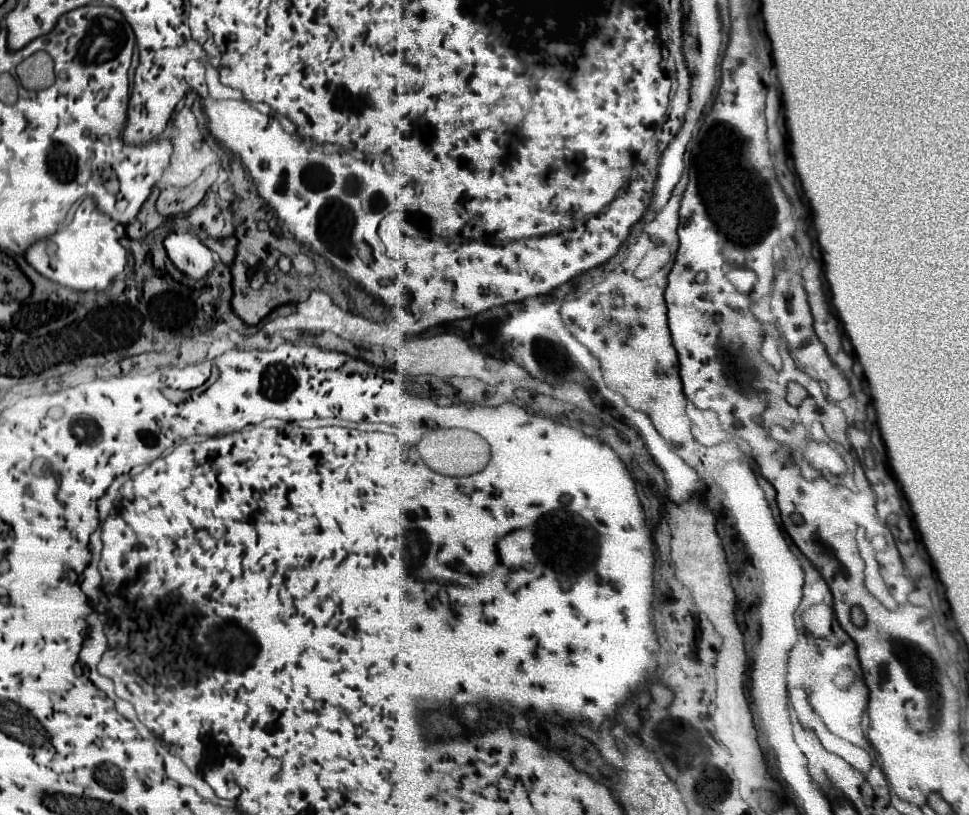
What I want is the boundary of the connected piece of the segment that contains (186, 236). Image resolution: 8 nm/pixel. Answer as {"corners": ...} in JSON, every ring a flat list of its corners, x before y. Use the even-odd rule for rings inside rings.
{"corners":[[190,231,172,233,166,237,164,247,172,263,192,279,202,279,214,267,212,251,202,243,202,239]]}

